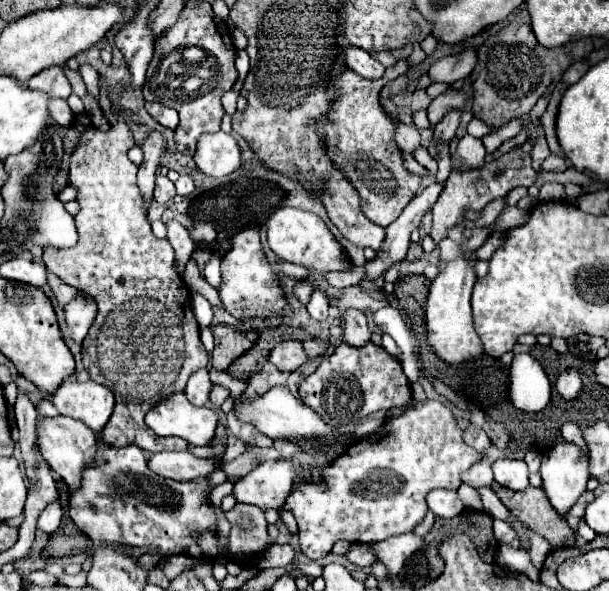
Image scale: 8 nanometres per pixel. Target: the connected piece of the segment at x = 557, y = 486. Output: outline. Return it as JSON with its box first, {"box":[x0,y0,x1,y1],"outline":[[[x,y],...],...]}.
{"box":[540,442,590,516],"outline":[[[562,442],[544,452],[540,474],[544,480],[542,488],[552,508],[558,510],[560,516],[566,516],[586,490],[586,482],[590,478],[588,458],[578,446]]]}

